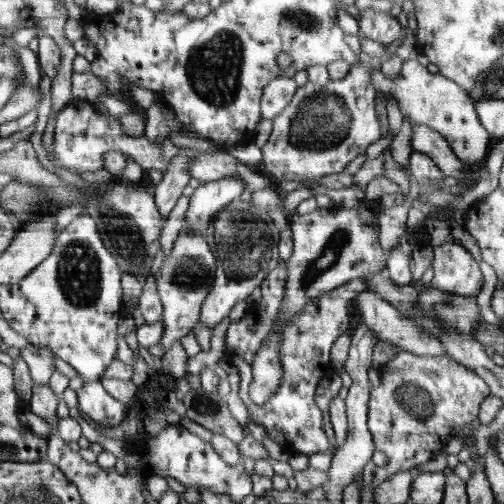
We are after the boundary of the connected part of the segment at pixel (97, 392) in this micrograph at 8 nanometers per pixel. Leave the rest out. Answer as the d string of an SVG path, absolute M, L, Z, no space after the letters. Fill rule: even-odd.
M99 381L84 383L77 390L78 408L94 421L106 426L118 426L128 416L129 409L112 397Z

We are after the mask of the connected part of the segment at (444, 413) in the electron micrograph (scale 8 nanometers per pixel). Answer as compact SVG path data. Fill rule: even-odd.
M399 350L394 360L379 368L380 384L369 399L369 431L376 450L384 452L390 462L384 467L390 474L408 471L412 466L432 460L438 450L444 450L454 428L469 424L478 417L480 403L491 394L489 385L471 369L456 363L449 355L420 356Z

